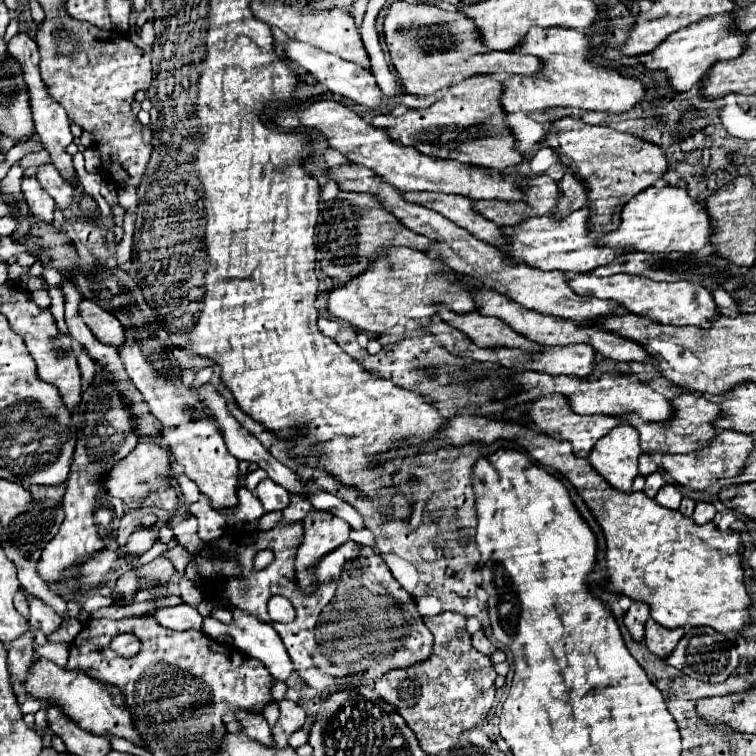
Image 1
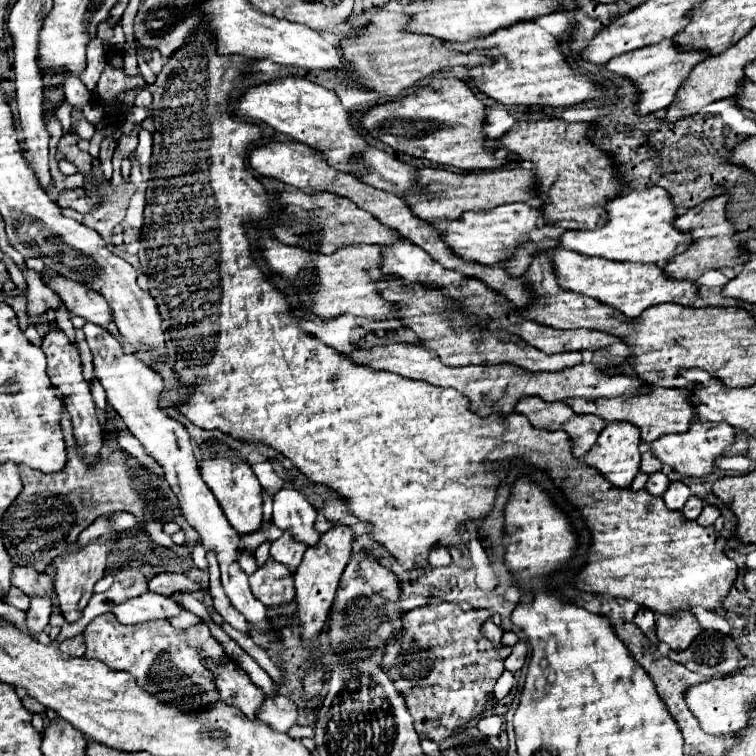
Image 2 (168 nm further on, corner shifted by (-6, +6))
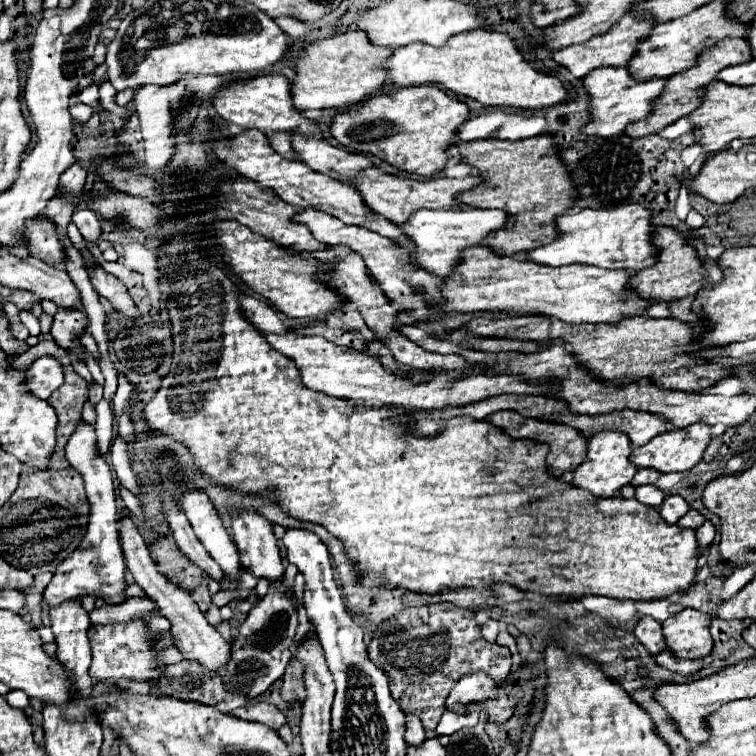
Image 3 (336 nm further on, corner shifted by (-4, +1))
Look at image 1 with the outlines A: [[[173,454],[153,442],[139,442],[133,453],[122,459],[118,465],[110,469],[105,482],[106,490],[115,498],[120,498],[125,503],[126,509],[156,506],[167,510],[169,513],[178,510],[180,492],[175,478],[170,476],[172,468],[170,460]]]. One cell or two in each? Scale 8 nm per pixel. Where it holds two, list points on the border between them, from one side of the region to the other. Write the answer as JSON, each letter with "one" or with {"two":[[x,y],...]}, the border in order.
{"A":"one"}

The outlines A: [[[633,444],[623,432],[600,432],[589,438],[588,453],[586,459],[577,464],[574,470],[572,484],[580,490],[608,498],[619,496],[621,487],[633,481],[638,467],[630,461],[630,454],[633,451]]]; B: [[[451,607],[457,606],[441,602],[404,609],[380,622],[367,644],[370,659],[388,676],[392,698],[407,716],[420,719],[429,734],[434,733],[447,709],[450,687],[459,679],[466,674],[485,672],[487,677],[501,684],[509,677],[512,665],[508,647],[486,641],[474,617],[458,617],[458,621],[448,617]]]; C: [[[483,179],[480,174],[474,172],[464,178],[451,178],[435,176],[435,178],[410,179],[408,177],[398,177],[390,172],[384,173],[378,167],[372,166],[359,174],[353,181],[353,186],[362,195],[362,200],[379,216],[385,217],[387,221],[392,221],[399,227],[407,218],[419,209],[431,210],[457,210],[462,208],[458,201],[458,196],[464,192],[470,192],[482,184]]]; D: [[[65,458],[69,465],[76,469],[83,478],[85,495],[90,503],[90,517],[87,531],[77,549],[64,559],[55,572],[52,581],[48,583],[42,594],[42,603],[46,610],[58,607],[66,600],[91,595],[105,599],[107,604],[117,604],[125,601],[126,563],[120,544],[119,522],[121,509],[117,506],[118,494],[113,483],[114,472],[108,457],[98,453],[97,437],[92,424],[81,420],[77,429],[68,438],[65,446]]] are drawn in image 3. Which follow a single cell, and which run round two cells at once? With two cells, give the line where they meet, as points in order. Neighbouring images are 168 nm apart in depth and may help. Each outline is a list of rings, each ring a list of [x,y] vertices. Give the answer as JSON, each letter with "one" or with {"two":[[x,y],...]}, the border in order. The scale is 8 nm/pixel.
{"A":"one","B":"one","C":"one","D":"one"}

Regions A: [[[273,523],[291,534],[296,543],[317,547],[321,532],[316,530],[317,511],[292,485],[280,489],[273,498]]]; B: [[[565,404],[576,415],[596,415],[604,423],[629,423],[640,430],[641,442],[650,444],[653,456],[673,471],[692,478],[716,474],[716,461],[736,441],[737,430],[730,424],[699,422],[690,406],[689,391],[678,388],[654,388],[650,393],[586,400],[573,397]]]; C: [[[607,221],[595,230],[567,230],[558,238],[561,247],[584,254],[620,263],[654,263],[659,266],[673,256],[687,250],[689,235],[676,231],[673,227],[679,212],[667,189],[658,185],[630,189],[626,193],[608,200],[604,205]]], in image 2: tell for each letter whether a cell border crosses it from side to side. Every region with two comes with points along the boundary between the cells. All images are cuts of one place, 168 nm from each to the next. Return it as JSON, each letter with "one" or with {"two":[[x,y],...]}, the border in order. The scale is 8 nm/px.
{"A":"one","B":{"two":[[695,419],[685,431],[660,435],[650,444]]},"C":"one"}

